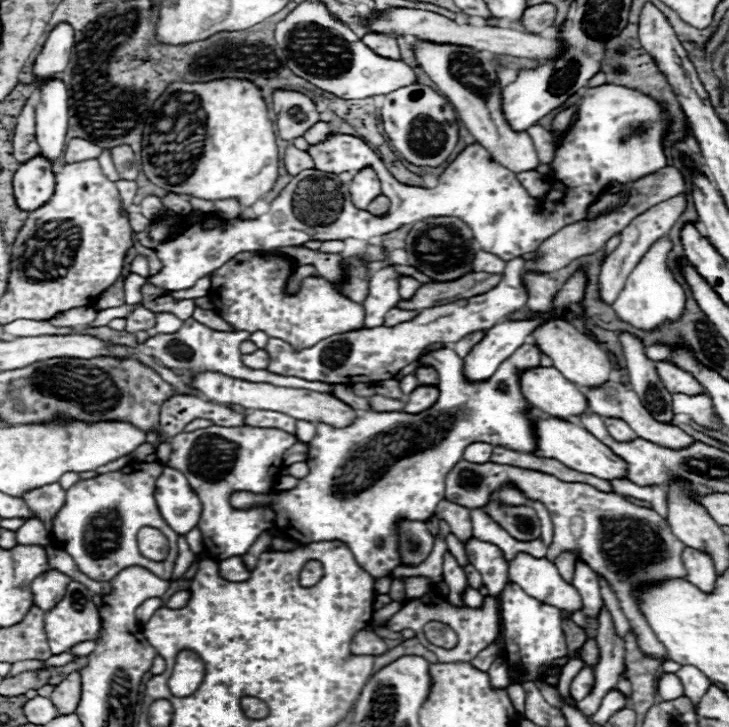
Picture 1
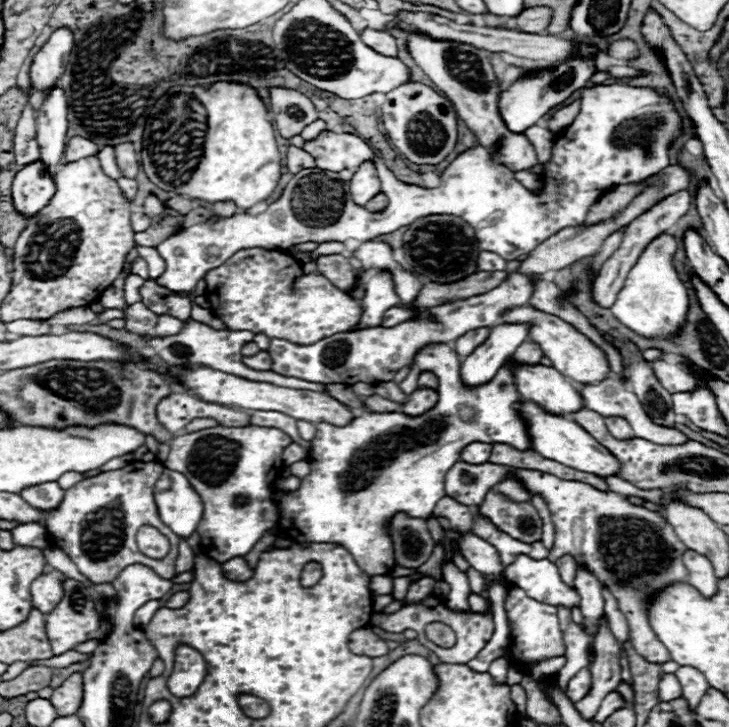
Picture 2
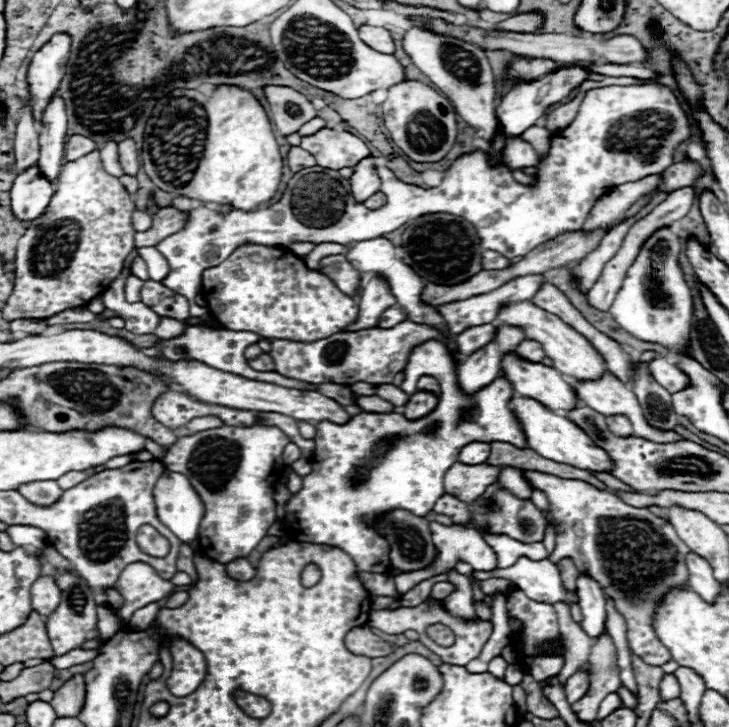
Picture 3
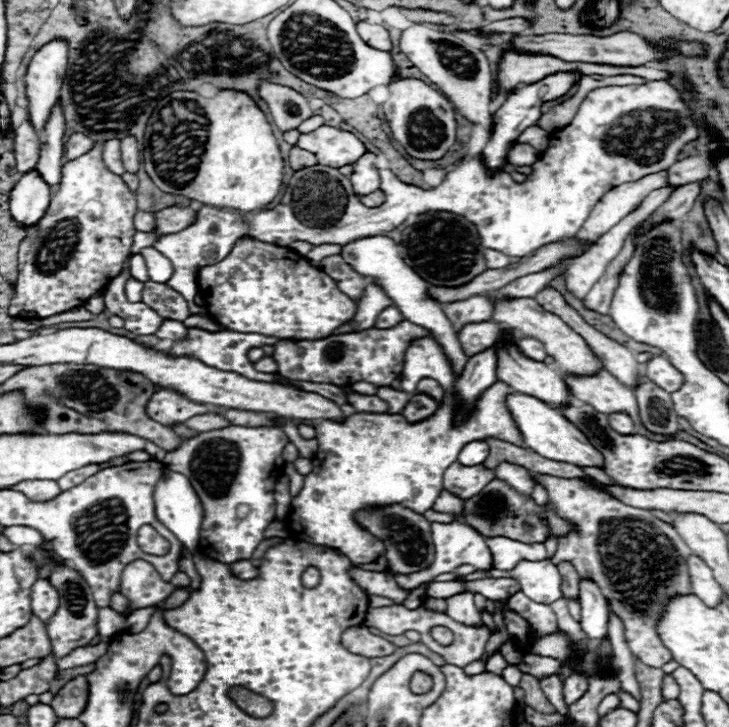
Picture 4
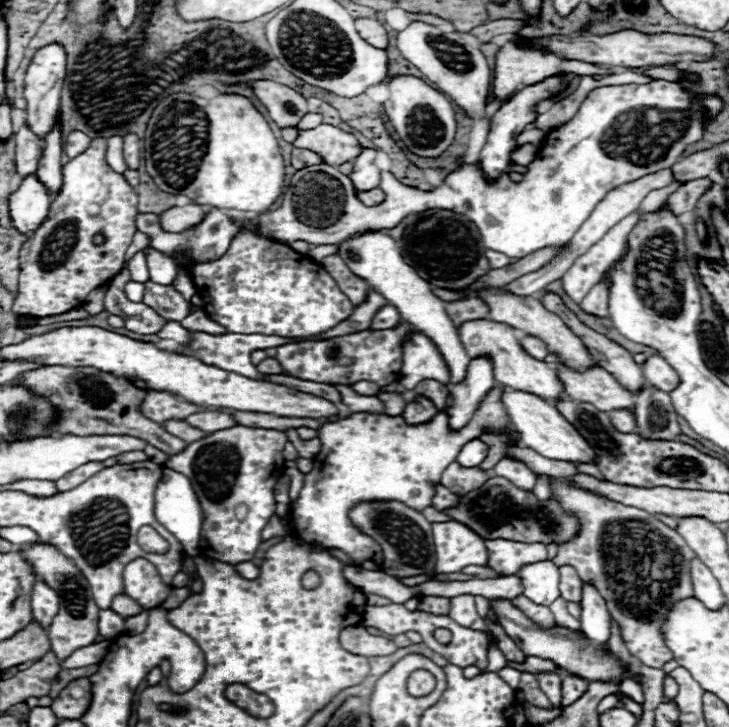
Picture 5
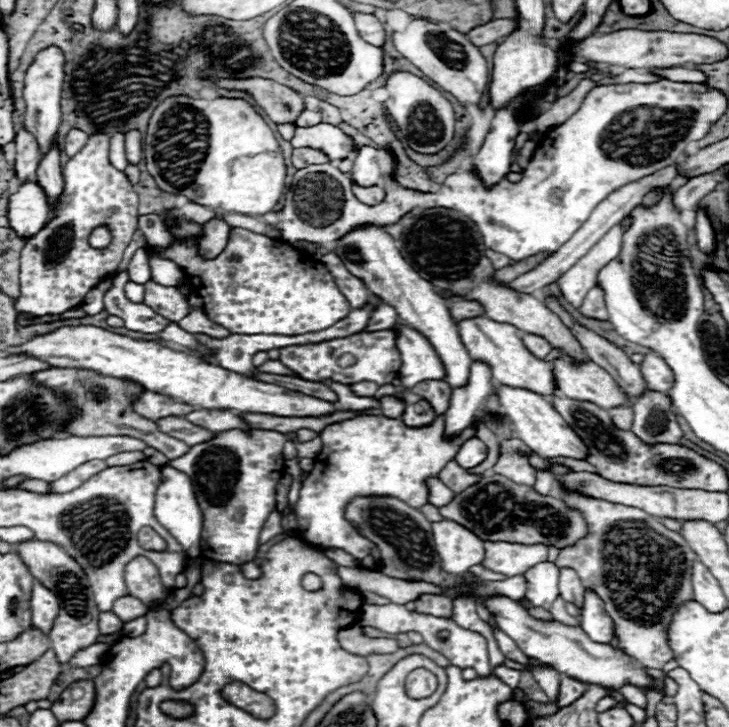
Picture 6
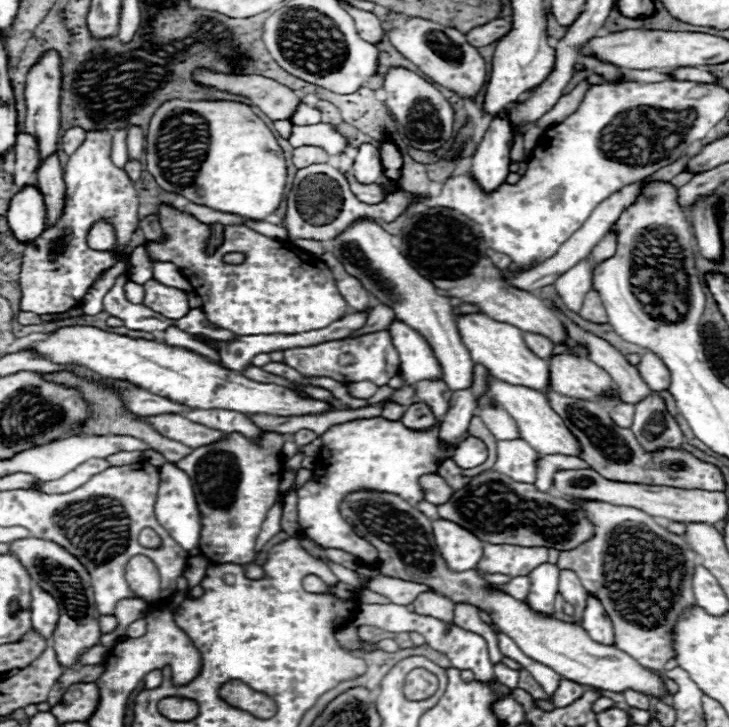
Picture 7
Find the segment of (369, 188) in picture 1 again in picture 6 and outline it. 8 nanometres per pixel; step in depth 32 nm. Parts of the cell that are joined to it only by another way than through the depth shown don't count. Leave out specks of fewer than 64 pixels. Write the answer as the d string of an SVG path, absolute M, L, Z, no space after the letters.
M362 146L358 150L358 156L354 160L354 168L352 168L352 180L358 186L370 188L370 186L380 186L382 182L382 172L376 164L376 154L378 150L372 146Z

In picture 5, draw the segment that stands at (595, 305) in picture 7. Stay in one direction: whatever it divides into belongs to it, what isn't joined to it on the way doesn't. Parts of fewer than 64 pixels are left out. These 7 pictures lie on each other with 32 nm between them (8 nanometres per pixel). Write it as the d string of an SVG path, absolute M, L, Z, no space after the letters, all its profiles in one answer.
M600 280L582 300L582 310L596 314L596 316L608 316L608 282Z

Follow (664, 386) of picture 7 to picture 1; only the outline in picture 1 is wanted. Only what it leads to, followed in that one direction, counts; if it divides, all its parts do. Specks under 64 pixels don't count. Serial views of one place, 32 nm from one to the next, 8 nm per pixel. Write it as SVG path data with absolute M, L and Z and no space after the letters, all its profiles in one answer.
M656 362L656 366L658 366L658 374L662 376L668 392L672 392L672 394L680 392L680 394L688 394L688 396L696 396L696 394L704 392L704 388L698 384L698 380L690 372L684 372L682 368L678 368L670 362Z

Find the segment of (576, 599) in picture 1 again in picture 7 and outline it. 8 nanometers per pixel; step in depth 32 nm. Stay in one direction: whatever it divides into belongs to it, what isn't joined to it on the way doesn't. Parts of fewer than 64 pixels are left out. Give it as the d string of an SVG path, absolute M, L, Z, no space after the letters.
M540 564L528 574L530 580L530 592L528 592L528 604L532 610L548 612L552 614L554 598L558 594L558 568L556 564Z

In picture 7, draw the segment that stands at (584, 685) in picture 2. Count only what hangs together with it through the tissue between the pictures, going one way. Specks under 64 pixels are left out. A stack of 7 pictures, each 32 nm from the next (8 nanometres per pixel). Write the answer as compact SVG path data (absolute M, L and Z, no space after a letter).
M562 680L560 682L560 688L556 690L556 696L550 698L550 702L556 706L556 708L562 708L562 706L568 706L572 704L574 700L578 700L582 694L584 694L586 686L582 684L576 684L572 680Z

